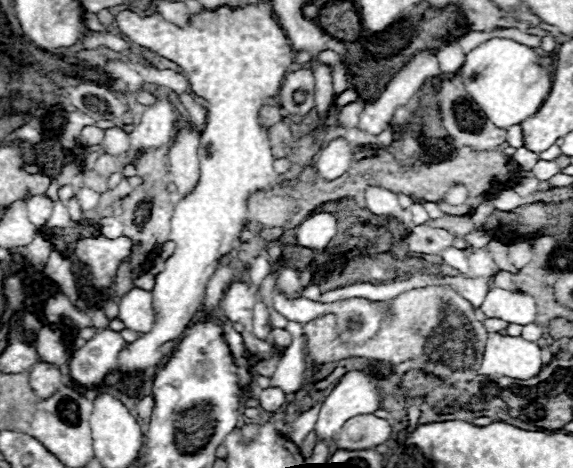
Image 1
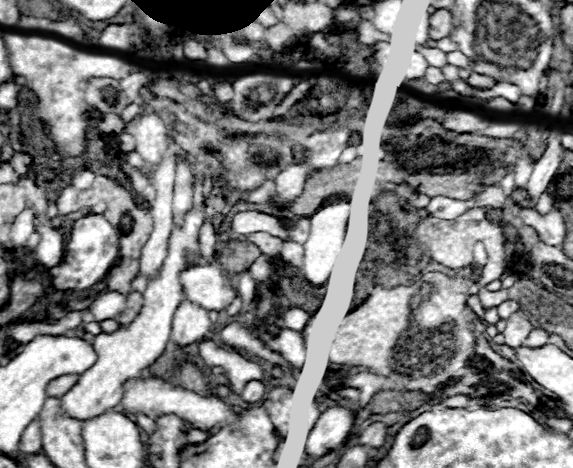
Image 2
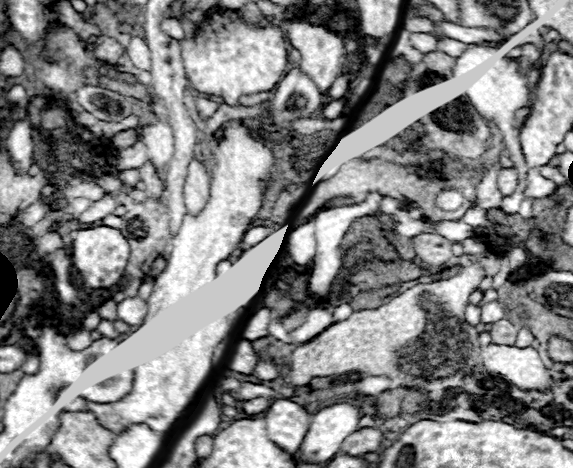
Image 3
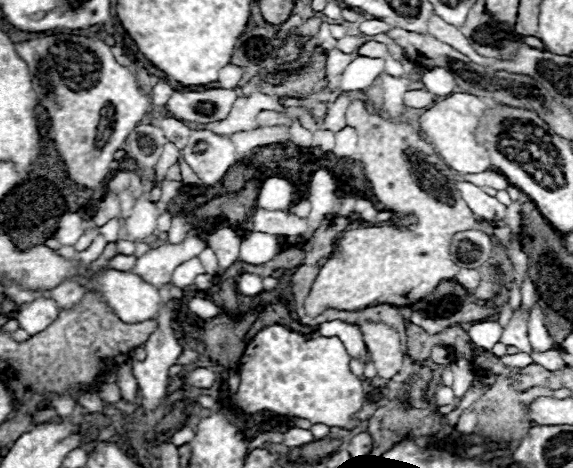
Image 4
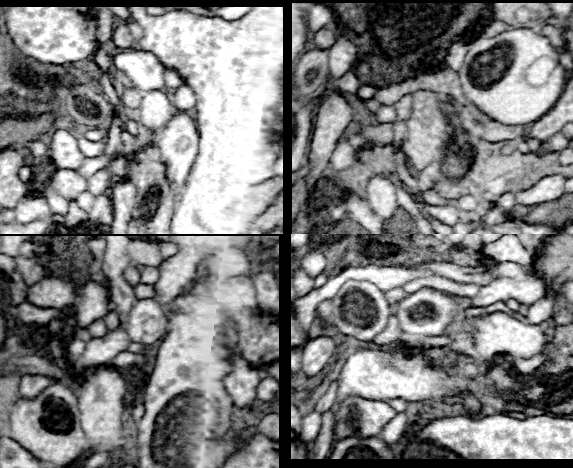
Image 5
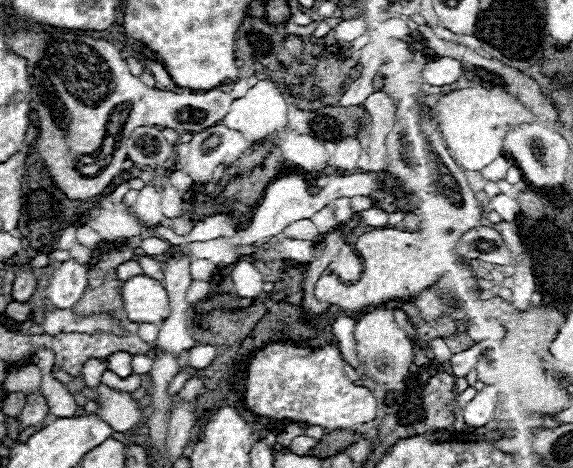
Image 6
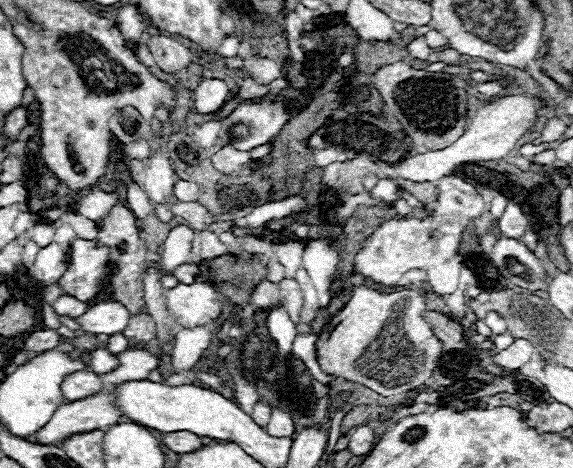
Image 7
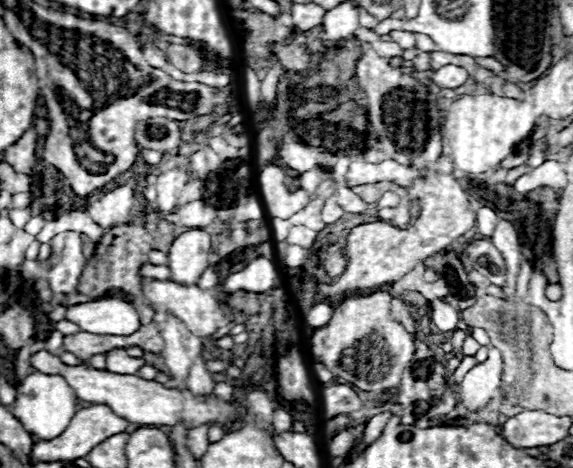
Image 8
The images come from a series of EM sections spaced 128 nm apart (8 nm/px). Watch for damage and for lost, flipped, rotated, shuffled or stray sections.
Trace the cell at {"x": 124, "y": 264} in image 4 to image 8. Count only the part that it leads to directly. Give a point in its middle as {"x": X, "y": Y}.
{"x": 148, "y": 271}

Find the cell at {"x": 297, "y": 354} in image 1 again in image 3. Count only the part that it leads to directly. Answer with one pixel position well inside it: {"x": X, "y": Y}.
{"x": 247, "y": 391}

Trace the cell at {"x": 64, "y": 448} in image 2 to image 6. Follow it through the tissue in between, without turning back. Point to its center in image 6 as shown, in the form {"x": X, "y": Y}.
{"x": 107, "y": 464}

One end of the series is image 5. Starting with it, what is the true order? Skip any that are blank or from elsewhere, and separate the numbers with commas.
5, 1, 3, 2, 7, 8, 6, 4

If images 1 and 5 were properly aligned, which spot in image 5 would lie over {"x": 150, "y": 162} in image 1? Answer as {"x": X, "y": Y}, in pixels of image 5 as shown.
{"x": 145, "y": 173}

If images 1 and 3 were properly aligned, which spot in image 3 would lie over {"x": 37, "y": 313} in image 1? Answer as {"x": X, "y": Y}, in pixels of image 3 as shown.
{"x": 40, "y": 309}

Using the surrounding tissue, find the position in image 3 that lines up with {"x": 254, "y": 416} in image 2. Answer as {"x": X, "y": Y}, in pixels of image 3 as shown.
{"x": 252, "y": 430}

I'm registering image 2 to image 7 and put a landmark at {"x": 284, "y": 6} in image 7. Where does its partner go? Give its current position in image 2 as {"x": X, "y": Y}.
{"x": 268, "y": 21}

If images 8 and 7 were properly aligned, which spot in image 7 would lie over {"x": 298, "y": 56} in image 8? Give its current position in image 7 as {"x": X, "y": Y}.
{"x": 316, "y": 54}

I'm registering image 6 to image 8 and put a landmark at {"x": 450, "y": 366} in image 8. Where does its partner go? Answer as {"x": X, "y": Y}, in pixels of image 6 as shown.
{"x": 466, "y": 368}

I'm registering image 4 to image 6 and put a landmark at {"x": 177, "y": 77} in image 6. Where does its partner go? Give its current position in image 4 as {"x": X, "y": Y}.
{"x": 175, "y": 72}

